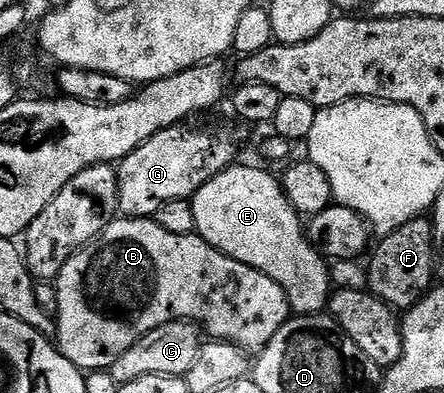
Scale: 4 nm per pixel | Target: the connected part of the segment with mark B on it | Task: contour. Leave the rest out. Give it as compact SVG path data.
M114 218L102 232L93 237L90 243L79 248L75 255L66 262L61 275L55 281L55 287L57 287L57 312L55 311L57 334L55 343L75 367L84 370L86 373L108 370L139 337L146 336L151 330L155 330L172 320L190 321L204 329L212 339L225 340L227 343L235 345L236 348L245 349L246 353L257 354L262 348L266 348L271 342L271 338L275 338L275 334L279 334L279 330L291 318L289 299L283 290L283 286L279 286L279 282L275 282L275 278L267 278L267 274L263 274L243 262L235 262L235 258L215 250L215 246L208 244L202 236L171 234L168 230L163 230L163 226L159 226L151 218Z

